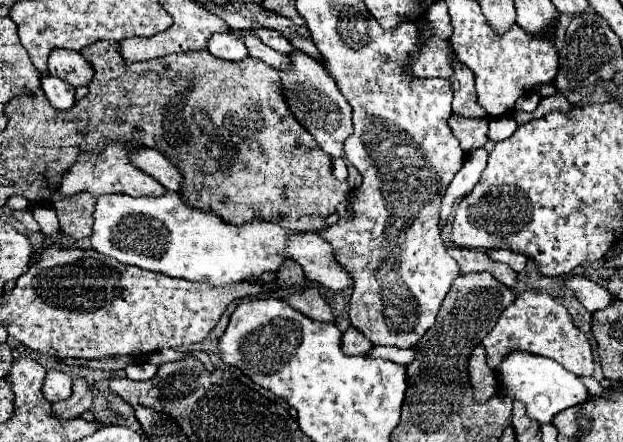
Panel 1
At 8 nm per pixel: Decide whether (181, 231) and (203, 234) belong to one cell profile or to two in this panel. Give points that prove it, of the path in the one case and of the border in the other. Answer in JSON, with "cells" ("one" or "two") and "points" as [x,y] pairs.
{"cells":"one","points":[[189,228]]}

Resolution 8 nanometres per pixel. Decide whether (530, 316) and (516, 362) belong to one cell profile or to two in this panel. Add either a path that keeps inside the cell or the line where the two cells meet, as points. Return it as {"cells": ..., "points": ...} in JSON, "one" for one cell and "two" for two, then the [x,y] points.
{"cells":"two","points":[[495,371],[503,362],[504,356],[511,353],[512,350],[523,350],[525,353],[545,356],[556,360],[558,363]]}

